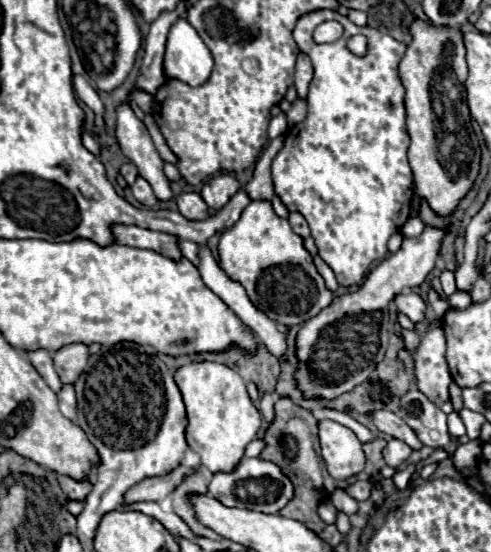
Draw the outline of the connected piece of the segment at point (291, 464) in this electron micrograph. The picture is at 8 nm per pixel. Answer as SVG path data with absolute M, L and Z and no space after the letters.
M280 398L274 404L274 422L268 426L268 430L264 432L264 452L260 452L258 458L274 462L276 466L280 466L280 470L292 480L294 486L294 498L278 512L286 518L294 518L302 524L306 524L310 530L314 530L316 534L320 534L326 524L320 520L318 516L318 504L330 496L336 488L346 490L348 482L338 482L334 478L328 476L324 462L320 458L320 446L318 446L318 422L312 416L312 412L296 406L290 398Z

